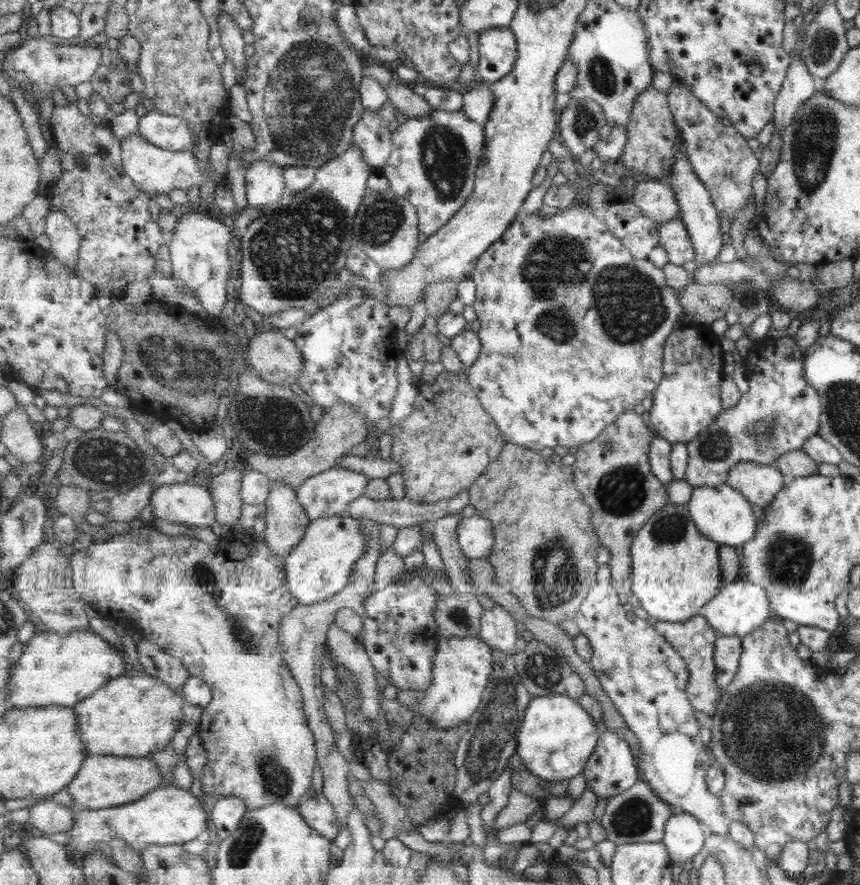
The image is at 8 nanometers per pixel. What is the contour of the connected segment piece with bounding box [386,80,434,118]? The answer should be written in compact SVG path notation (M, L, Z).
M403 81L392 82L387 88L389 101L391 101L402 114L412 118L425 118L433 112L433 107L411 87L410 83Z

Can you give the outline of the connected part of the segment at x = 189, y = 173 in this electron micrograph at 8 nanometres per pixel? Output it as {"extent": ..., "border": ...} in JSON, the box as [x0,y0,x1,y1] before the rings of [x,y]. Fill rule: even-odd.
{"extent":[122,132,213,195],"border":[[[140,132],[132,134],[127,140],[122,141],[122,158],[124,171],[137,183],[139,188],[156,195],[156,193],[169,194],[171,190],[201,187],[205,182],[212,182],[213,175],[211,165],[208,164],[208,171],[201,172],[199,160],[195,157],[195,151],[165,150],[164,147],[155,146],[149,142]]]}

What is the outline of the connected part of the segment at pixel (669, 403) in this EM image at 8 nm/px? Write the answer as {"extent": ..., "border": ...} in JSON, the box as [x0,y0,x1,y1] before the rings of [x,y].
{"extent":[646,324,721,445],"border":[[[679,324],[669,335],[664,348],[664,377],[656,388],[653,405],[646,414],[649,425],[671,445],[687,444],[716,420],[721,380],[721,350],[710,325]]]}

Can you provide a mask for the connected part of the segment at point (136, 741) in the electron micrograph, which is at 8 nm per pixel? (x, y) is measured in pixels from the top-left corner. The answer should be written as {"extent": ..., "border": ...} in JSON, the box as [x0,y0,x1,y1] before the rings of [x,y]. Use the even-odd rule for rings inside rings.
{"extent":[73,669,185,757],"border":[[[131,669],[127,674],[101,686],[101,689],[97,690],[93,697],[87,697],[73,707],[77,712],[77,724],[81,728],[80,737],[84,738],[86,750],[90,755],[147,757],[163,750],[168,744],[172,744],[176,733],[183,728],[185,724],[185,711],[183,711],[185,699],[182,690],[169,687],[169,684],[146,674],[145,671],[135,672]]]}

